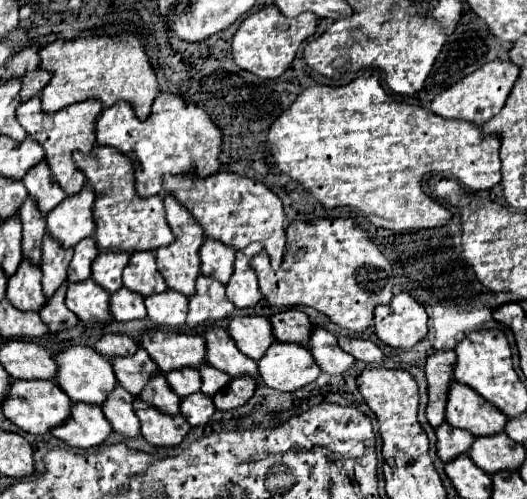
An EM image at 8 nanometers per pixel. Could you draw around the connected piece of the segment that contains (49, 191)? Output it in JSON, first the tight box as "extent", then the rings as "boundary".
{"extent":[22,161,66,217],"boundary":[[[42,161],[42,163],[38,163],[38,167],[30,169],[30,173],[26,173],[22,183],[28,189],[28,195],[32,199],[36,199],[36,205],[38,205],[38,211],[42,213],[42,217],[46,217],[66,197],[66,193],[60,189],[60,185],[50,177],[50,169],[48,169],[46,161]]]}

